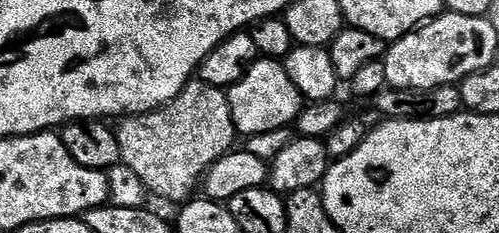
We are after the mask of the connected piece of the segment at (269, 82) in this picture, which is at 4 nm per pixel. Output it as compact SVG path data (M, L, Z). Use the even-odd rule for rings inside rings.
M257 57L256 63L227 90L230 116L234 116L236 133L251 136L262 132L274 132L274 128L288 128L296 117L304 111L306 99L294 88L290 76L286 76L283 61L274 58Z

